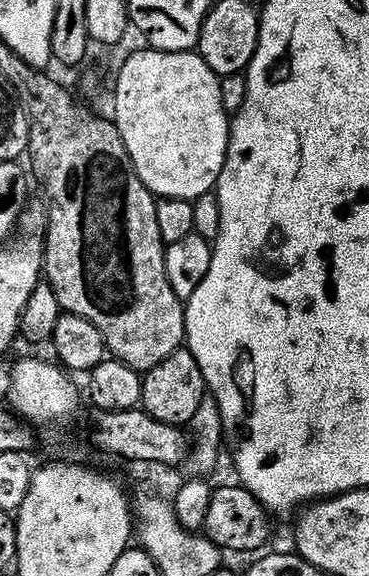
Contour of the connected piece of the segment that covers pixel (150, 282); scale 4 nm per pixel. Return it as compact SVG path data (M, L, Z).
M135 175L132 176L132 185L128 185L128 209L122 218L122 245L126 250L126 273L132 276L132 306L125 308L116 316L116 339L110 337L112 349L116 349L113 358L136 367L139 361L148 361L156 357L158 361L175 354L185 344L184 316L182 301L168 283L164 271L165 246L160 245L161 230L154 224L154 197L148 188Z

